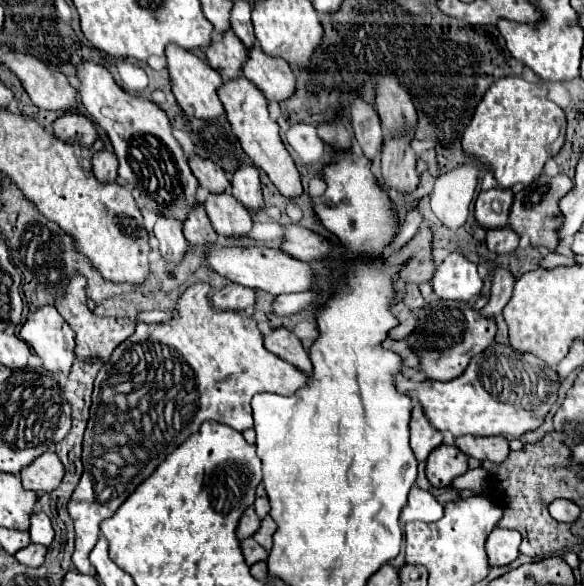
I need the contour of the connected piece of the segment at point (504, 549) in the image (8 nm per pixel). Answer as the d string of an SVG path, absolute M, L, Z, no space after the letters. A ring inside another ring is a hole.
M495 527L495 531L491 531L485 543L489 565L501 567L501 565L509 565L511 561L515 561L519 555L519 543L521 543L519 531Z

